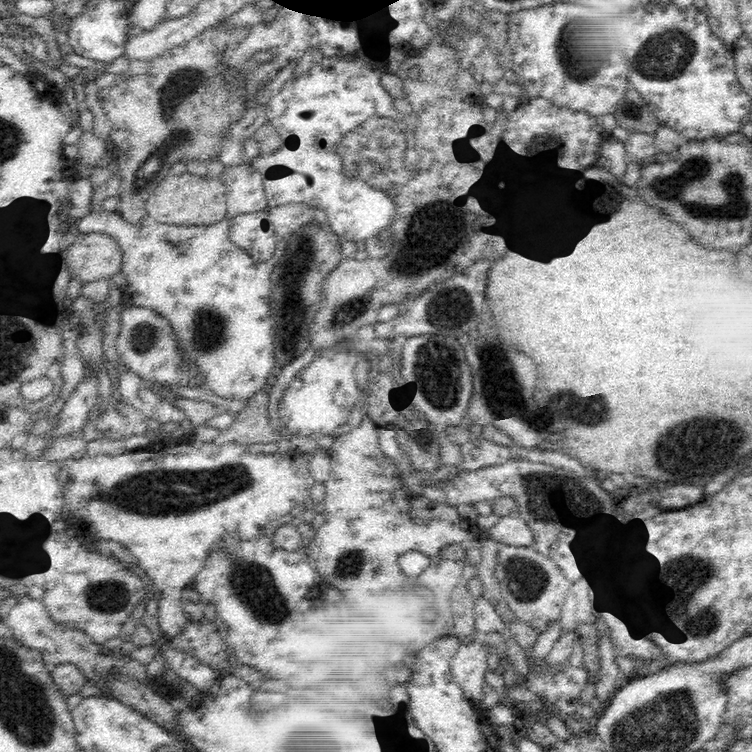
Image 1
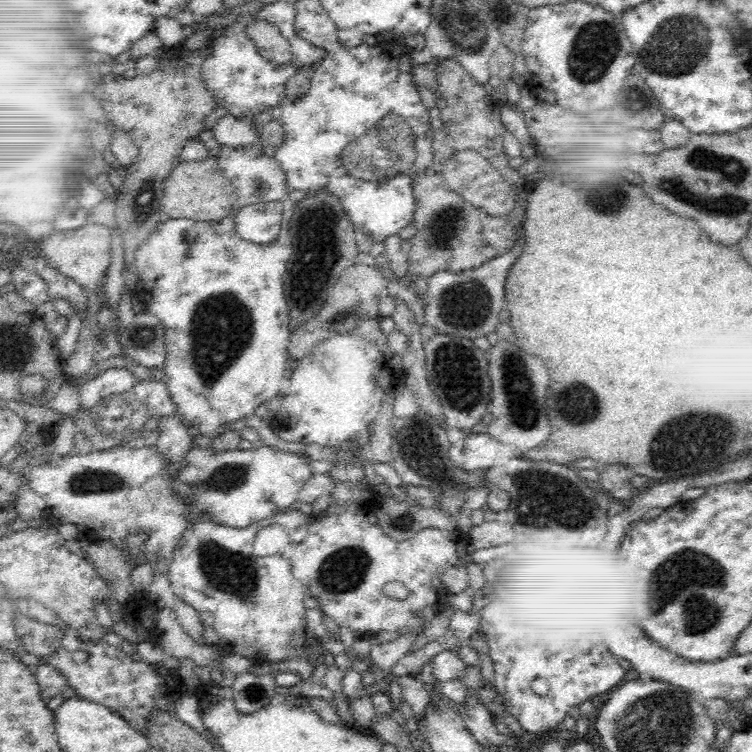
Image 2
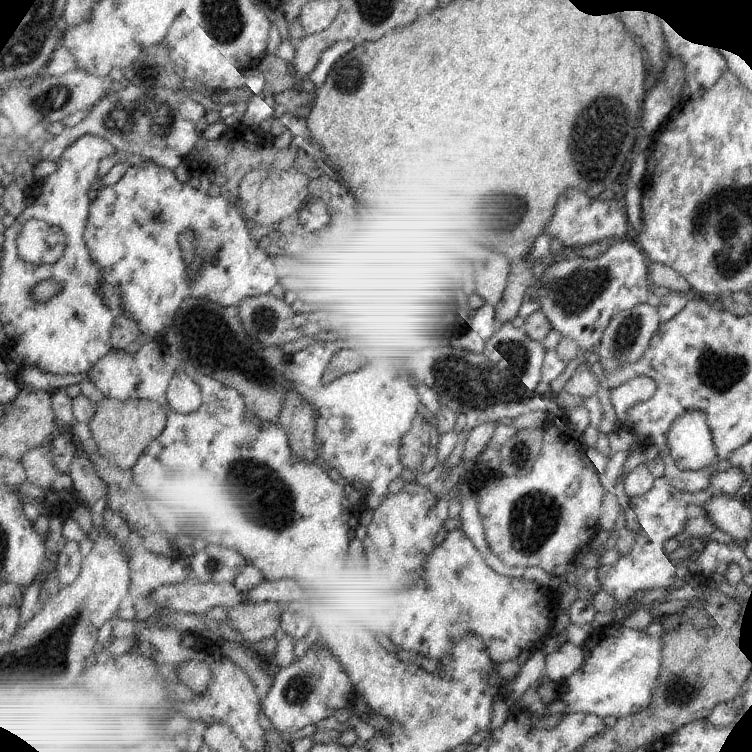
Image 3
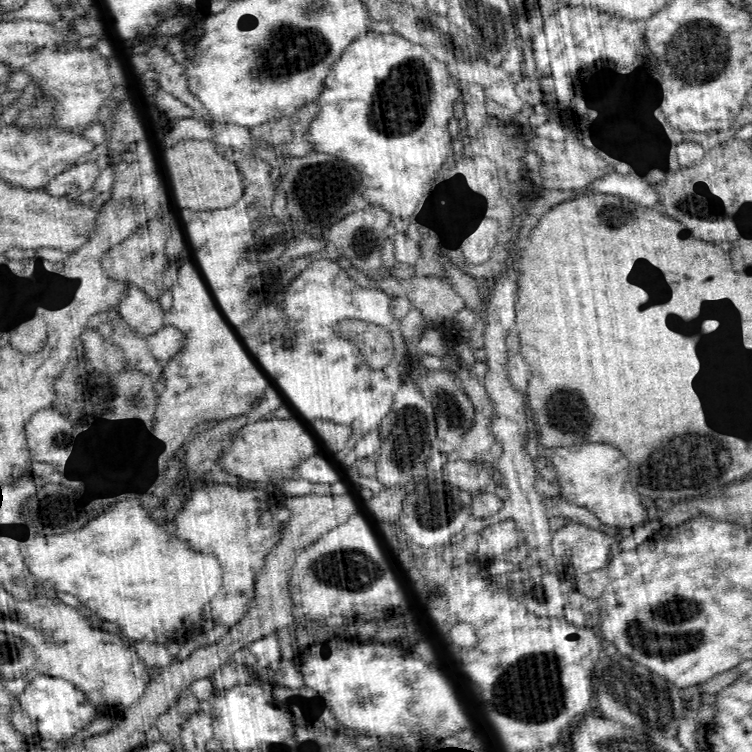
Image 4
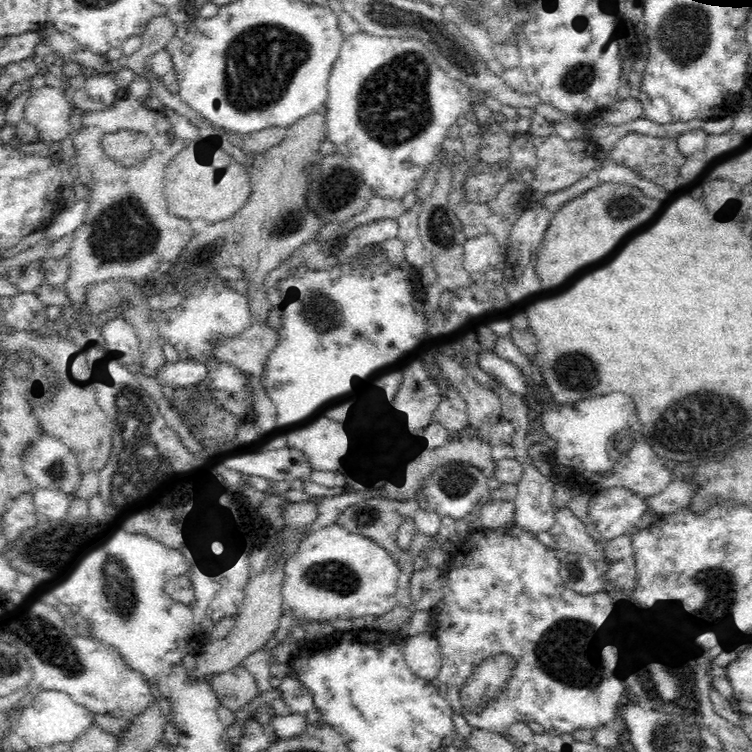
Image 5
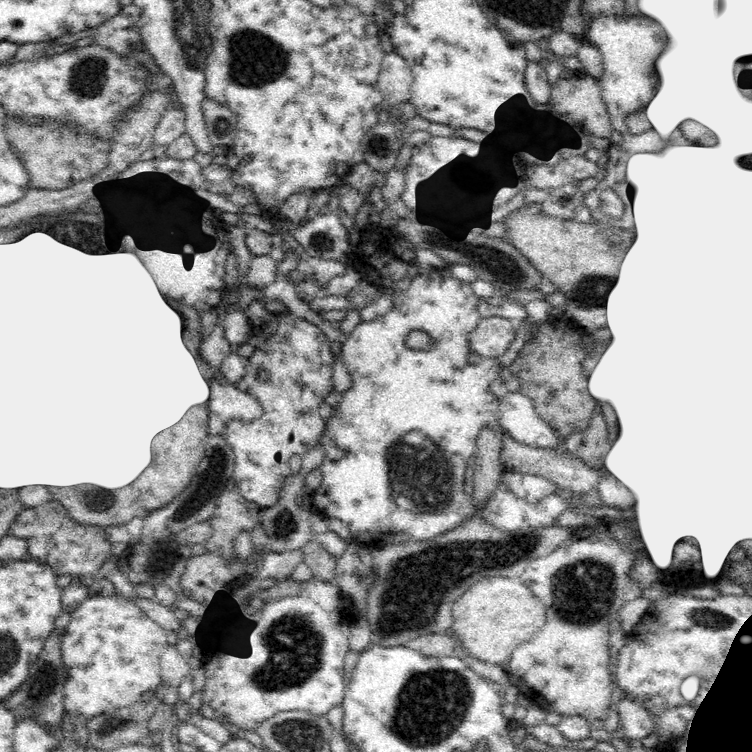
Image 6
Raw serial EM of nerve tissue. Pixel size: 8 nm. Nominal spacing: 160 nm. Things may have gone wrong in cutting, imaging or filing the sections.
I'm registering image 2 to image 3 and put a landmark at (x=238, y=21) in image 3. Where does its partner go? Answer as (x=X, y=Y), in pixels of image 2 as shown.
(x=590, y=74)

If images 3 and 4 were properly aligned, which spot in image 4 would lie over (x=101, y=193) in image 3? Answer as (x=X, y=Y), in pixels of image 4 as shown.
(x=393, y=39)

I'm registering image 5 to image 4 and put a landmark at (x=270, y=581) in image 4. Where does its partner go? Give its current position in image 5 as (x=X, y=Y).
(x=270, y=585)

